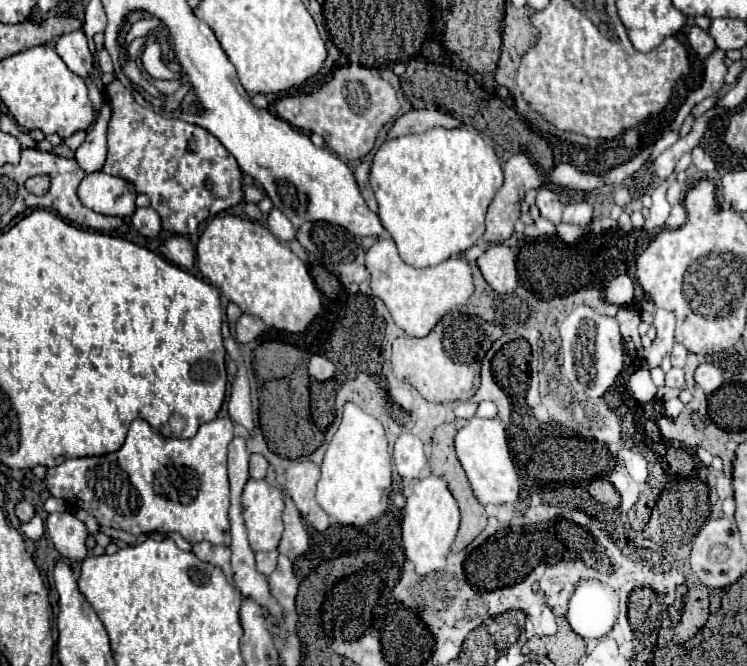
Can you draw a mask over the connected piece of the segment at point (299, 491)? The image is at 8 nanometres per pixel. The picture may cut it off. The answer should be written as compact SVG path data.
M296 460L286 470L286 490L300 510L302 518L316 530L324 532L330 526L328 514L316 502L316 484L320 480L320 466L310 460Z

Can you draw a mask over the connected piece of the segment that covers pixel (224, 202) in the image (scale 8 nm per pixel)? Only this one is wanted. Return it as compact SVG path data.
M118 80L108 84L104 92L112 104L112 118L108 124L108 158L102 172L128 180L138 194L146 194L150 206L162 216L168 234L190 238L198 234L200 224L244 200L242 170L218 138L200 126L162 118L140 106Z

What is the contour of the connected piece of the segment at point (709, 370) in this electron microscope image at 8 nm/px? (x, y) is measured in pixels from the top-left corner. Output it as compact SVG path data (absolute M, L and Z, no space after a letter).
M700 364L694 372L694 380L706 394L712 394L714 390L718 390L724 384L722 370L714 364Z

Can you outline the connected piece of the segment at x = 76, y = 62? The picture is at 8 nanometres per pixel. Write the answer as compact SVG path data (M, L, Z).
M82 30L60 36L56 42L56 52L74 74L80 74L82 78L92 74L92 54L88 48L88 38Z

